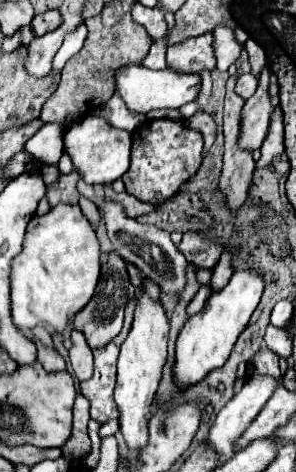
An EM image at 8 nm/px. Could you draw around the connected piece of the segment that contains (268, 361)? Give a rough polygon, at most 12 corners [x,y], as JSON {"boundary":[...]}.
{"boundary":[[266,346],[254,354],[256,370],[280,378],[278,356]]}

